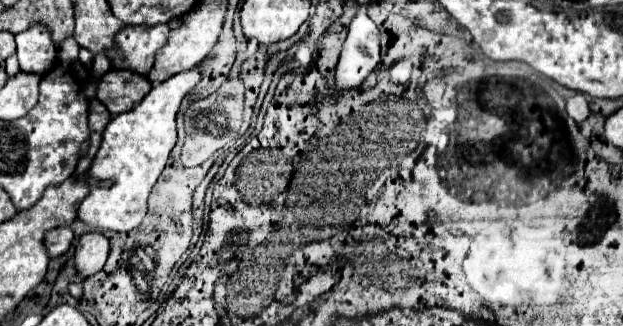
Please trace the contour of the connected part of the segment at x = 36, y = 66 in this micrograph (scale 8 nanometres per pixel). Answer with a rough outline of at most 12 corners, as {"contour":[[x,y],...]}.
{"contour":[[46,26],[16,36],[24,72],[46,74],[56,62],[56,46]]}

